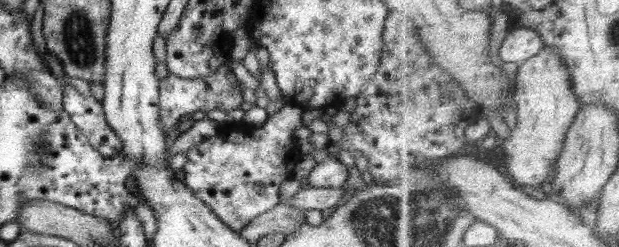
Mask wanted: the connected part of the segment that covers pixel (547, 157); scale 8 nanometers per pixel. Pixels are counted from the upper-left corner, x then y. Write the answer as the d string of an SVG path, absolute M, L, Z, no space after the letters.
M549 45L539 55L534 56L525 64L518 65L520 71L517 77L517 89L515 101L518 104L518 126L513 130L513 135L503 144L503 150L507 155L507 168L510 177L515 184L532 190L534 188L546 187L553 172L553 164L557 160L556 167L559 167L559 158L565 150L565 142L568 134L576 123L577 117L582 109L579 94L573 90L573 76L569 65L563 60L563 55Z

